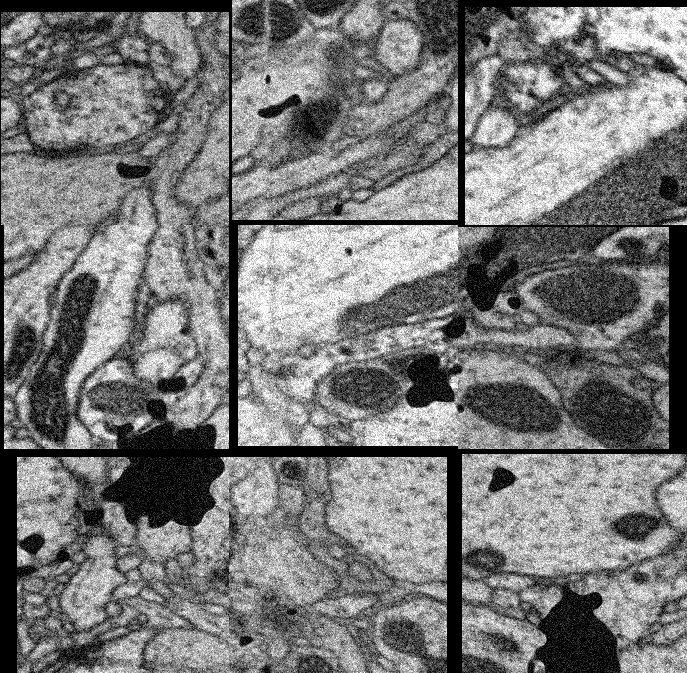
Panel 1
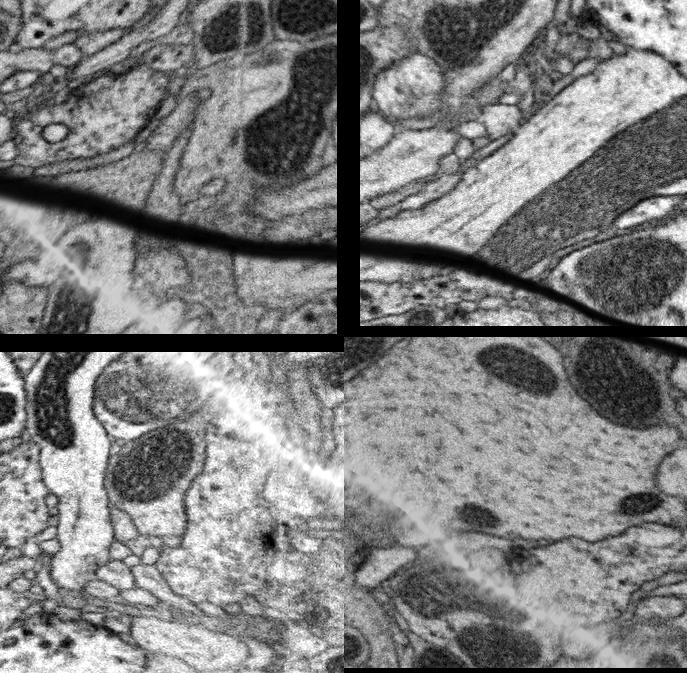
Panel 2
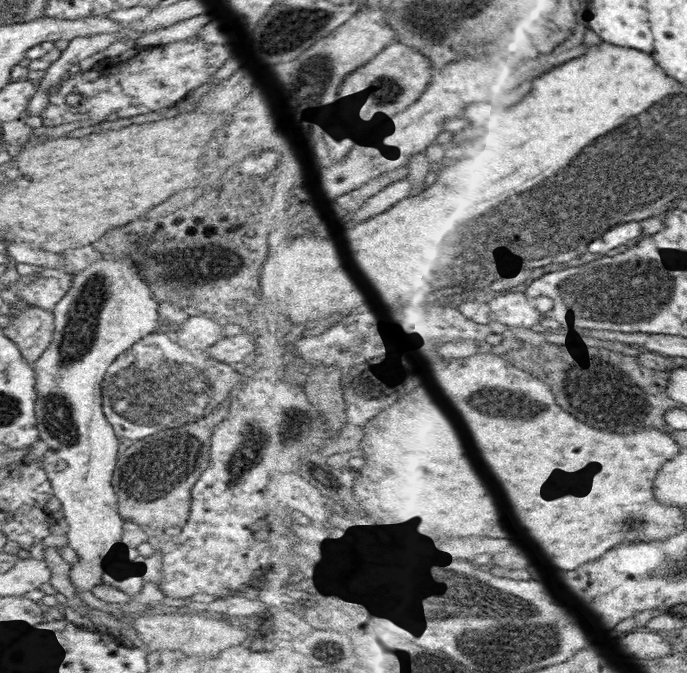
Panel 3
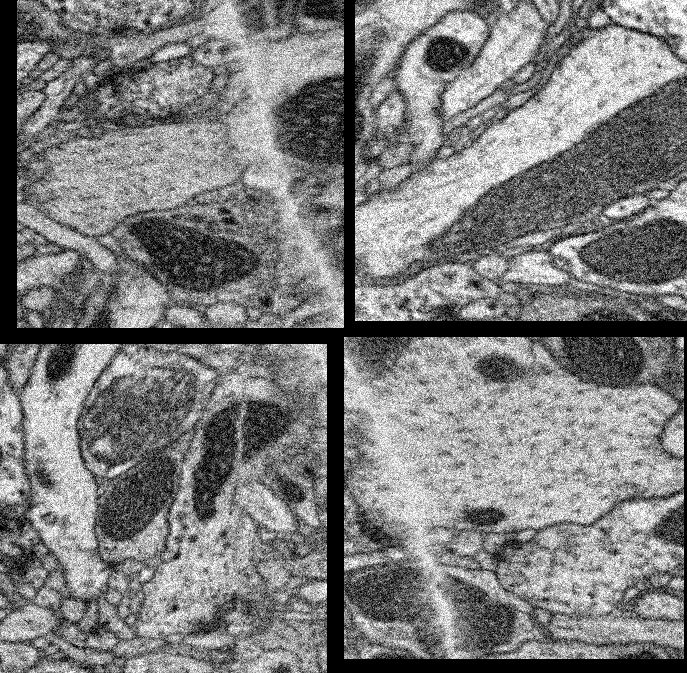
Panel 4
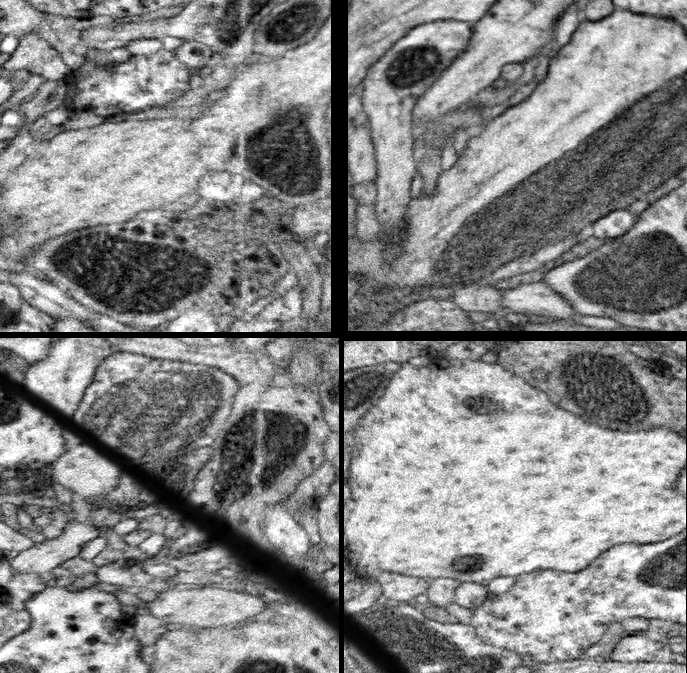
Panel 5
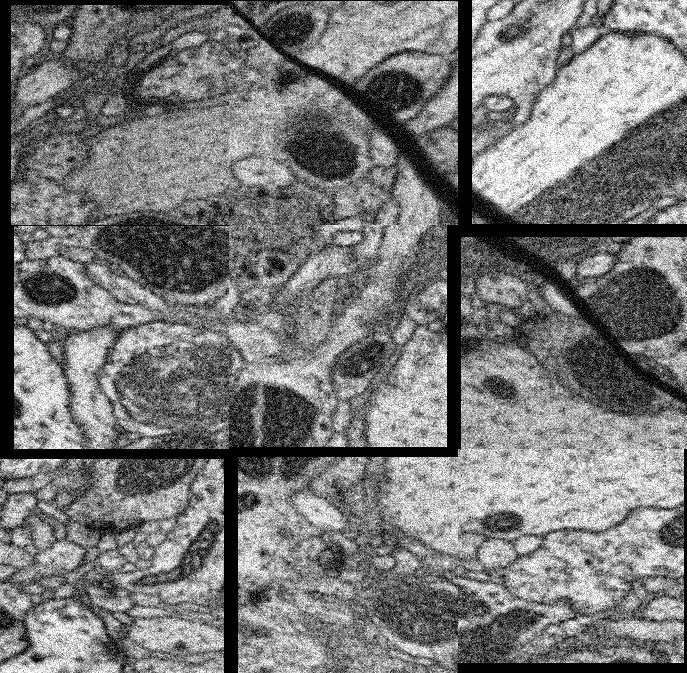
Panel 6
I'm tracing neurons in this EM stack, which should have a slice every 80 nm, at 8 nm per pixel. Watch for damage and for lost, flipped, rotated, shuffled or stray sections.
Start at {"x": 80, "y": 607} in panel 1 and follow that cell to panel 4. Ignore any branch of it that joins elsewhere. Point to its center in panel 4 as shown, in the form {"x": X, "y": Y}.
{"x": 66, "y": 502}

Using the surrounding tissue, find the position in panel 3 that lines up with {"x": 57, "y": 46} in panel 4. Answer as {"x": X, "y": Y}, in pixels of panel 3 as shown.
{"x": 52, "y": 32}

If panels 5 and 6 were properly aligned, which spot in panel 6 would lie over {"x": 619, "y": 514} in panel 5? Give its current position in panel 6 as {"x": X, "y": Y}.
{"x": 636, "y": 479}

